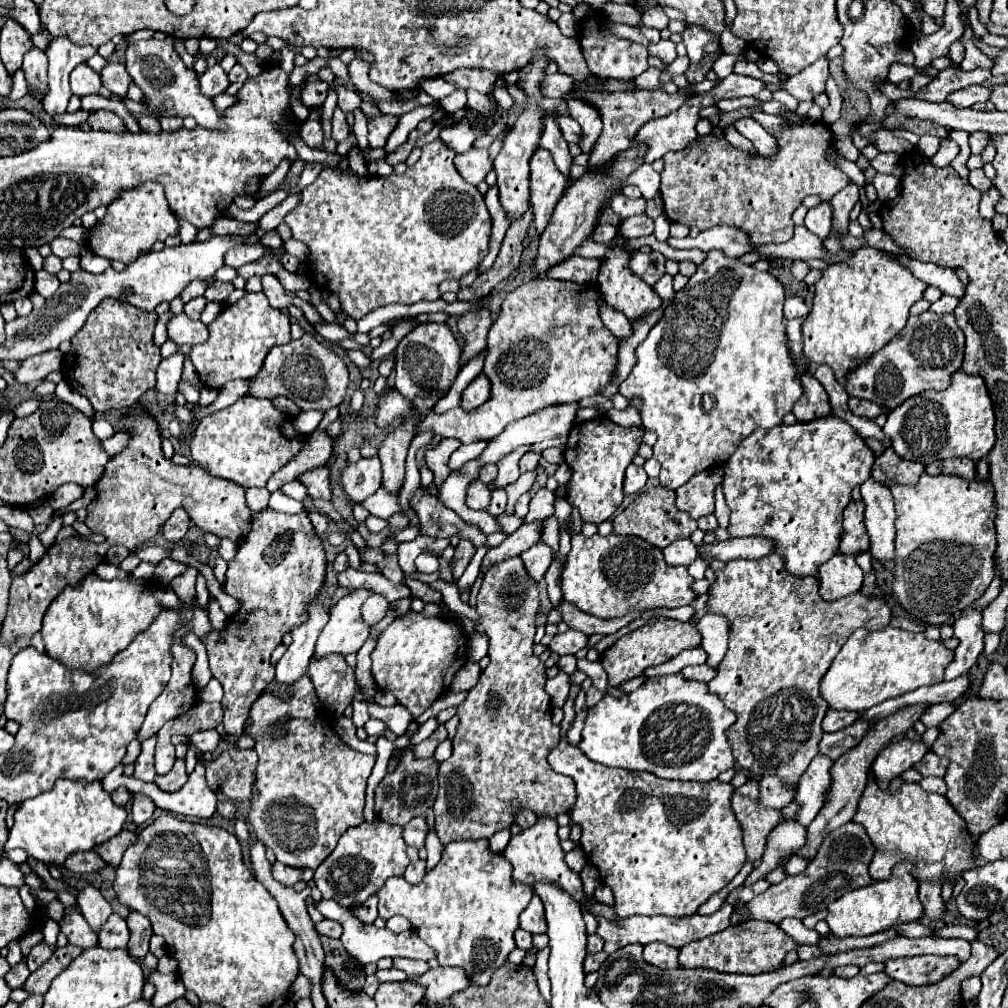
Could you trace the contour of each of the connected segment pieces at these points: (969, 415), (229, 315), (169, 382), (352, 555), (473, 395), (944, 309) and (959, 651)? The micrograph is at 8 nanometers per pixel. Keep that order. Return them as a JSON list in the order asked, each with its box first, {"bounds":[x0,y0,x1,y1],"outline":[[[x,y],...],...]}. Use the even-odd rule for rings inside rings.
[{"bounds":[882,369,994,465],"outline":[[[958,369],[952,375],[952,383],[944,391],[924,391],[910,399],[906,399],[902,405],[898,405],[892,413],[888,413],[886,425],[882,431],[892,439],[892,449],[910,461],[922,461],[924,465],[940,459],[952,459],[952,457],[968,457],[972,461],[978,461],[980,457],[986,457],[988,451],[994,447],[994,405],[988,395],[988,389],[978,375],[968,375],[962,369]]]},{"bounds":[190,293,290,389],"outline":[[[246,293],[238,303],[220,311],[220,315],[208,325],[210,339],[204,345],[194,345],[190,359],[196,367],[200,383],[212,389],[220,389],[232,379],[250,379],[260,371],[266,353],[276,345],[290,341],[288,315],[268,305],[266,295]]]},{"bounds":[156,351,184,395],"outline":[[[180,351],[160,361],[160,365],[158,365],[158,383],[156,383],[156,389],[160,393],[176,395],[178,381],[182,379],[182,363],[184,363],[184,353],[180,353]]]},{"bounds":[344,545,381,573],"outline":[[[348,545],[348,547],[344,549],[344,553],[348,555],[349,565],[354,569],[358,569],[359,571],[366,571],[369,573],[381,573],[375,565],[364,563],[360,560],[358,549],[356,549],[354,545]]]},{"bounds":[460,373,490,411],"outline":[[[480,373],[464,391],[462,391],[462,403],[460,407],[464,411],[472,411],[476,407],[480,407],[482,403],[486,403],[490,397],[490,381],[486,379],[484,373]]]},{"bounds":[930,295,958,313],"outline":[[[944,295],[942,299],[938,299],[936,303],[930,305],[930,311],[936,311],[936,313],[954,313],[956,305],[958,305],[958,299],[956,297]]]},{"bounds":[944,611,984,679],"outline":[[[968,611],[960,619],[954,621],[954,637],[958,637],[960,645],[954,649],[956,659],[946,667],[944,679],[956,679],[964,675],[978,659],[984,649],[984,633],[980,629],[982,611]]]}]

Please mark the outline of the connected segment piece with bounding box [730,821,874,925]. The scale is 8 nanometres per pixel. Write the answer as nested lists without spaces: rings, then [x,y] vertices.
[[[846,823],[834,831],[830,831],[820,849],[818,855],[808,863],[806,871],[794,877],[786,877],[782,883],[772,885],[766,893],[754,897],[752,901],[744,903],[740,909],[734,909],[730,917],[730,925],[738,925],[740,921],[748,919],[762,919],[770,923],[780,923],[786,917],[804,919],[812,913],[818,913],[826,909],[834,899],[844,895],[846,891],[854,891],[862,885],[870,885],[872,879],[868,875],[870,857],[874,855],[874,847],[858,823]]]

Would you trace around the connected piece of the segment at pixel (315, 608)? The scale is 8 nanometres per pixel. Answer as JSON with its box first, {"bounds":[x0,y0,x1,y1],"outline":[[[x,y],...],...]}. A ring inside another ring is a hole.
{"bounds":[272,587,328,687],"outline":[[[324,587],[320,589],[320,593],[316,595],[314,603],[308,609],[308,621],[294,629],[294,633],[292,633],[294,641],[276,665],[276,675],[272,679],[274,683],[290,687],[290,685],[294,685],[294,681],[298,681],[298,677],[306,675],[308,663],[314,653],[316,639],[318,639],[322,627],[328,623],[328,613],[326,613],[322,601],[324,601]]]}

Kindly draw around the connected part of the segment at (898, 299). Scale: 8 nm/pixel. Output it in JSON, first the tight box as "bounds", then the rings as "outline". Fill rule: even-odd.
{"bounds":[802,247,926,385],"outline":[[[874,247],[852,251],[846,261],[828,265],[814,283],[814,303],[802,323],[804,355],[814,365],[826,363],[832,367],[834,377],[844,385],[850,369],[882,349],[904,329],[908,309],[922,299],[926,287],[926,283],[886,251]]]}

